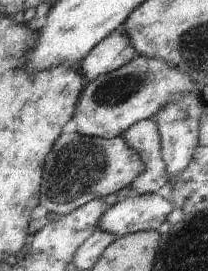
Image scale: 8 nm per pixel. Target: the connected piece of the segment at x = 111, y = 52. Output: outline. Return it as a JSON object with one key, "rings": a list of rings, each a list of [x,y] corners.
{"rings":[[[124,28],[108,35],[94,51],[82,61],[82,76],[86,82],[96,81],[102,75],[108,75],[131,63],[138,53],[132,47],[130,37],[126,35]]]}

